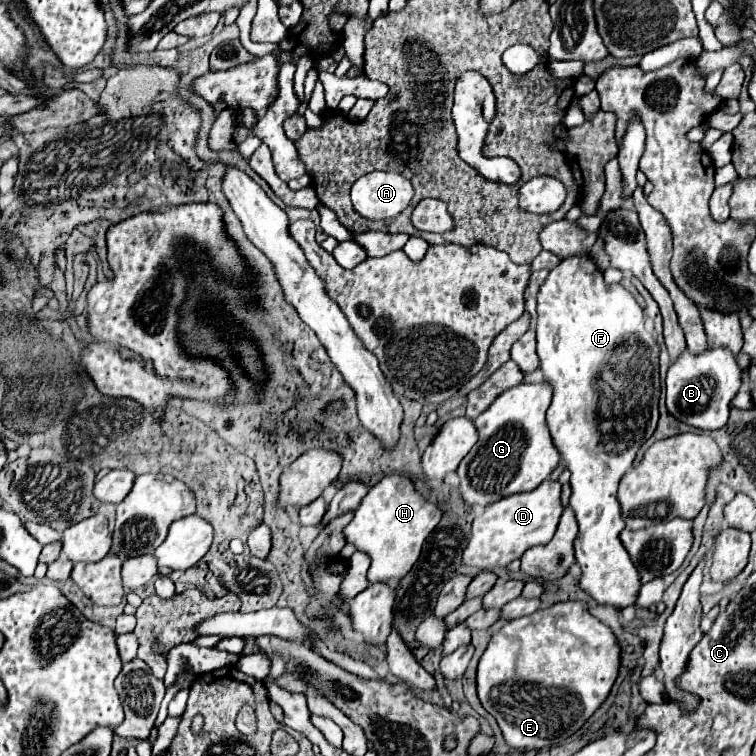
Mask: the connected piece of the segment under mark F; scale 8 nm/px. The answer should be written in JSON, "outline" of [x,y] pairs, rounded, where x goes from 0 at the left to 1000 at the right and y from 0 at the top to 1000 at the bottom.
{"outline":[[[755,339],[750,344],[742,344],[739,352],[734,352],[726,360],[726,365],[724,365],[724,370],[716,378],[716,386],[710,392],[710,399],[713,399],[713,405],[710,405],[710,413],[713,413],[713,421],[710,421],[710,471],[713,471],[713,487],[718,489],[721,505],[726,505],[731,511],[731,532],[729,532],[729,537],[724,542],[724,561],[726,561],[726,569],[729,569],[729,579],[731,579],[737,595],[742,598],[742,606],[747,608],[750,622],[755,624],[755,648],[758,648],[758,653],[753,659],[753,672],[761,677],[761,685],[766,690],[766,706],[761,712],[761,738],[763,738],[763,746],[771,754],[769,778],[776,780],[792,799],[806,799],[806,802],[813,802],[813,804],[829,804],[829,802],[840,799],[848,770],[845,770],[845,757],[843,757],[840,746],[835,743],[835,735],[832,735],[832,730],[827,728],[827,722],[824,722],[824,717],[819,712],[821,701],[827,698],[827,690],[821,685],[821,669],[819,669],[819,661],[816,661],[816,646],[819,646],[819,635],[824,632],[824,627],[835,619],[843,595],[848,593],[848,587],[853,582],[861,579],[861,574],[869,566],[869,556],[872,556],[869,534],[872,534],[872,516],[874,516],[872,513],[872,458],[864,450],[864,444],[853,437],[851,415],[848,415],[848,407],[840,399],[840,394],[821,376],[800,376],[795,362],[798,360],[787,352],[787,347],[779,339]]]}

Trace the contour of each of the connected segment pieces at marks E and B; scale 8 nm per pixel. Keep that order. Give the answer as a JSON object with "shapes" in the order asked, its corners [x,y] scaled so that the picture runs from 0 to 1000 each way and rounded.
{"shapes":[[[[753,794],[753,796],[737,796],[726,804],[716,804],[716,807],[708,807],[702,815],[689,815],[684,820],[676,820],[671,823],[660,836],[655,836],[644,852],[644,860],[639,862],[636,873],[634,873],[634,881],[631,881],[631,918],[634,918],[634,926],[639,931],[639,937],[657,952],[663,968],[665,968],[665,976],[668,976],[668,984],[673,989],[681,989],[681,992],[716,992],[716,989],[726,989],[731,984],[739,984],[745,981],[747,976],[753,976],[755,971],[761,971],[774,955],[776,950],[800,929],[800,923],[806,921],[808,915],[808,907],[816,897],[816,889],[819,889],[819,870],[821,870],[821,854],[811,839],[811,833],[806,828],[800,828],[795,820],[790,820],[771,796],[766,794]]],[[[956,460],[935,463],[933,468],[925,468],[925,471],[909,468],[909,463],[906,463],[901,468],[901,474],[896,474],[896,479],[885,484],[885,492],[882,492],[882,542],[896,556],[901,556],[906,561],[914,561],[919,566],[951,569],[964,556],[967,529],[978,519],[980,508],[983,508],[983,489],[972,479],[972,474],[967,474],[967,468],[962,468],[962,463],[956,463]]]]}

